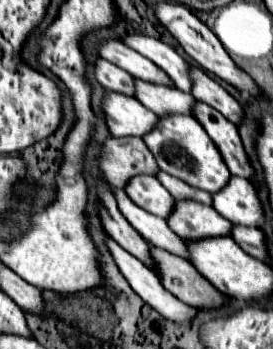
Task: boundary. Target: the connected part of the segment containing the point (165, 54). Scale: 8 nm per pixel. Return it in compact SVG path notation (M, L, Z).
M127 35L125 45L139 51L147 59L151 59L155 65L159 65L181 91L191 91L191 77L187 75L187 61L169 45L165 45L159 39L147 37L147 35Z

